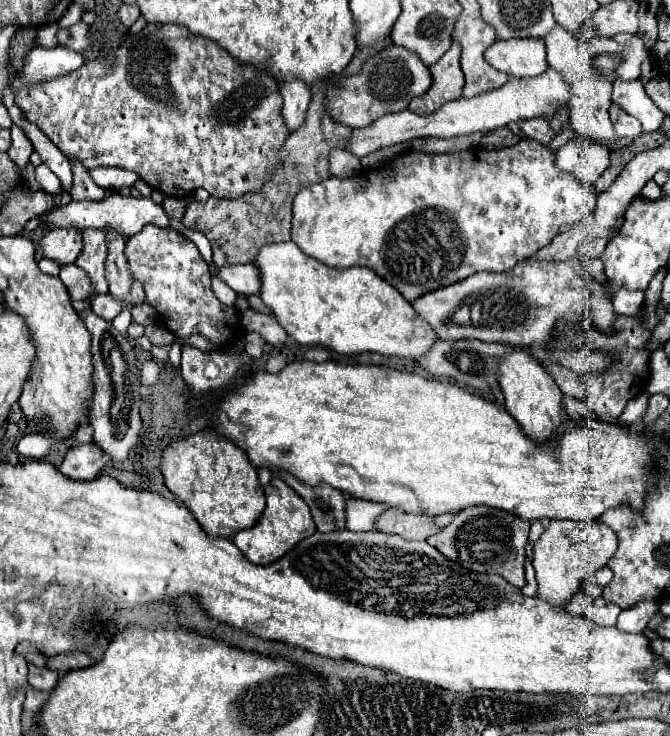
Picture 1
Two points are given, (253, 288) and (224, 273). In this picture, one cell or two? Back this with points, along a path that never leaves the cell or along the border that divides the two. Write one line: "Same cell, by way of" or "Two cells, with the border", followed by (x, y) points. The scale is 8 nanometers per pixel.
Same cell, by way of (249, 290)

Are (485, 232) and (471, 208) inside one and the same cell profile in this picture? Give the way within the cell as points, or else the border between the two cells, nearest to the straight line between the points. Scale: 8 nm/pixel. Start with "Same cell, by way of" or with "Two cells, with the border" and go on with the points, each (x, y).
Same cell, by way of (465, 219)

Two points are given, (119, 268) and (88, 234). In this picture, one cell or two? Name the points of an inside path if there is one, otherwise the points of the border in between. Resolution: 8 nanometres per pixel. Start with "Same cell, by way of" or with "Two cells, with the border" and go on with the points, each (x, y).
Two cells, with the border (107, 230), (109, 246), (105, 275), (107, 278), (107, 283), (109, 283), (109, 293)

